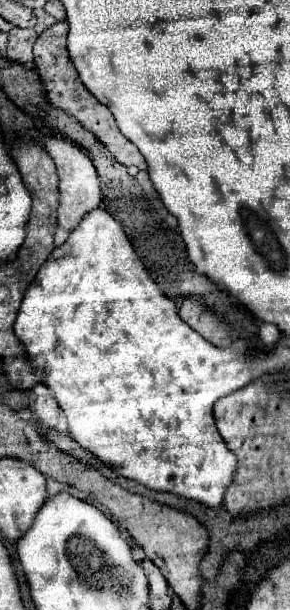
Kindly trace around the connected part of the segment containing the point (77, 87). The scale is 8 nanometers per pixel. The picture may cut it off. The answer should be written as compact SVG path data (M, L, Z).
M62 21L62 23L56 23L52 27L48 27L36 41L36 49L34 49L34 65L44 81L44 89L48 93L48 101L54 105L54 107L60 107L64 111L68 111L70 115L74 115L86 129L90 129L108 149L110 153L122 163L122 165L136 165L140 171L146 171L148 165L142 157L142 153L138 151L138 147L134 147L118 129L116 125L116 119L114 115L110 113L110 109L106 105L102 105L86 87L84 83L80 81L70 57L68 57L68 51L66 51L66 35L68 35L68 25Z

